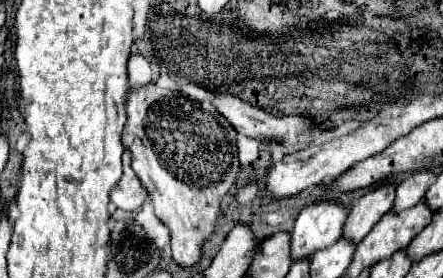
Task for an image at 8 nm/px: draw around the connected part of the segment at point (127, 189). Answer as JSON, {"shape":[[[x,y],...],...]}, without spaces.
{"shape":[[[128,150],[122,154],[122,162],[124,162],[124,174],[122,174],[120,182],[114,186],[114,190],[110,194],[110,202],[122,210],[138,210],[144,204],[144,200],[148,198],[148,192],[144,186],[140,186],[140,180],[130,166]]]}

